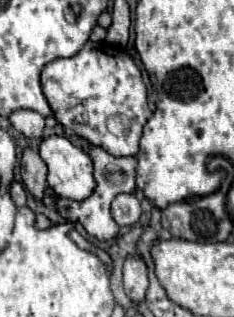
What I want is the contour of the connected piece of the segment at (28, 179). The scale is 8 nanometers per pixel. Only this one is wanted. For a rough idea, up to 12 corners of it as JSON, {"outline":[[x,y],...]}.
{"outline":[[36,149],[22,157],[22,181],[38,201],[46,189],[46,163]]}

